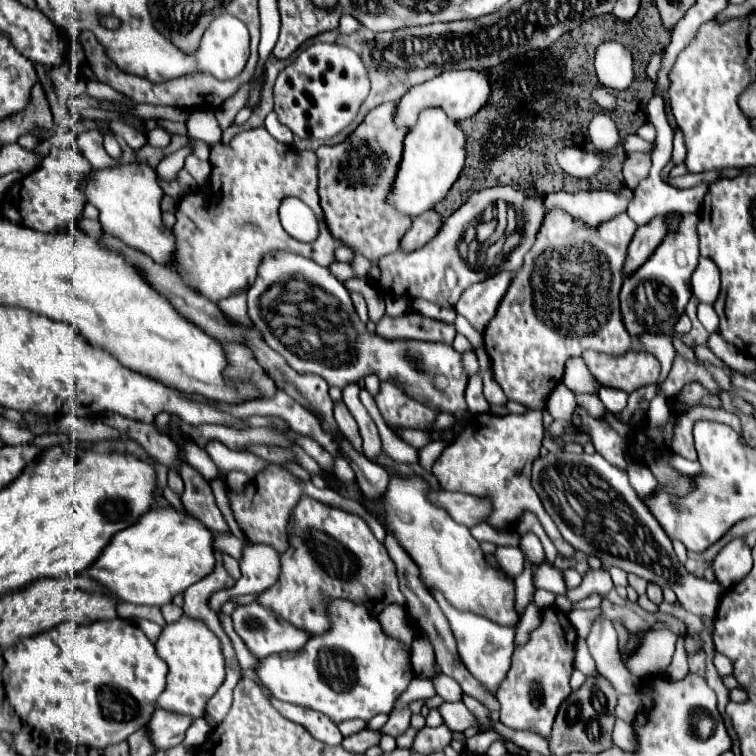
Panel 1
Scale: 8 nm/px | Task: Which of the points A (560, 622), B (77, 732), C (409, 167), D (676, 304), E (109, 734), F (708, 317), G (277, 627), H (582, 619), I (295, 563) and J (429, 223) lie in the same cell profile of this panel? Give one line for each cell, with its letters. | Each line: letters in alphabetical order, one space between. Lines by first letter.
A
B E
C
D
F
G
H
I
J

